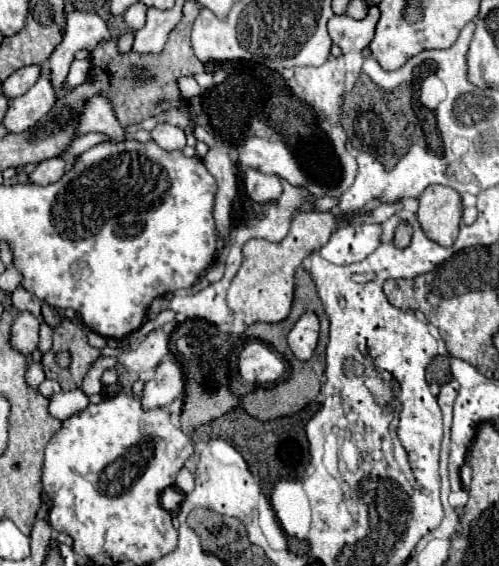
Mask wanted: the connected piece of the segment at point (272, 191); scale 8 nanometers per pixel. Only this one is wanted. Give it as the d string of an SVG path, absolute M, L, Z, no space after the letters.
M245 168L243 182L245 182L245 192L257 204L275 202L275 200L279 200L281 192L283 192L279 176L263 174L263 172L253 170L253 168Z

